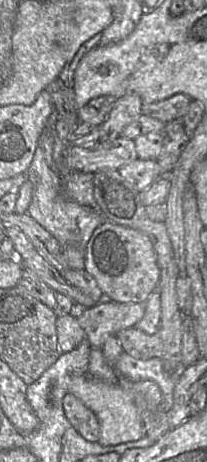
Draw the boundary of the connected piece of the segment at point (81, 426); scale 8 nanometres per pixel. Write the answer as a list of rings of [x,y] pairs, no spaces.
[[[71,392],[63,398],[64,412],[76,431],[89,442],[98,442],[100,425],[95,413]]]

